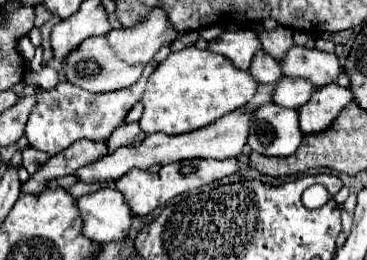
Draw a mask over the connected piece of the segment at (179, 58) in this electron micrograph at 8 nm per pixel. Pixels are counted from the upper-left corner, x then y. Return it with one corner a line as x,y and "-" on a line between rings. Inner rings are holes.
195,45
169,53
165,61
149,75
141,97
143,115
139,127
145,133
189,133
215,123
219,117
243,107
257,91
251,73
235,69
225,57
201,51

